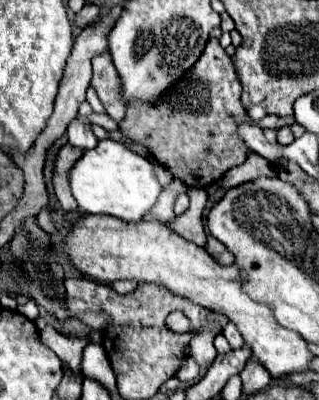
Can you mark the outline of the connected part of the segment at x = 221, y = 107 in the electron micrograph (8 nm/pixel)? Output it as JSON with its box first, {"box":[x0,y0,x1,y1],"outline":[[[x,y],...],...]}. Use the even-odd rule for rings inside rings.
{"box":[120,39,295,187],"outline":[[[210,39],[196,67],[192,67],[190,77],[186,73],[186,77],[178,81],[156,105],[132,103],[120,129],[128,139],[146,145],[152,157],[176,179],[184,181],[188,187],[206,187],[216,183],[228,169],[242,165],[252,153],[238,135],[240,123],[270,129],[291,126],[295,122],[294,115],[266,115],[262,121],[252,121],[242,105],[242,83],[230,55],[220,47],[218,39]]]}

